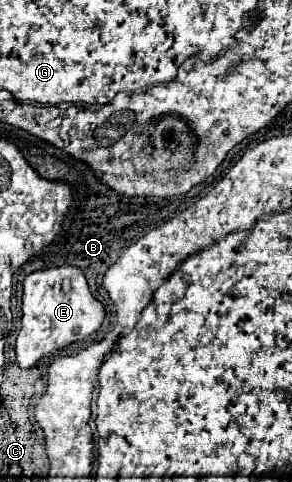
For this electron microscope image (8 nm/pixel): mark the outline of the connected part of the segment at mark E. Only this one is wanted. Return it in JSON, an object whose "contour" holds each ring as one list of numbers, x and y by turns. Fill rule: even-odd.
{"contour":[[50,267,24,279,22,329,16,339,16,361,22,369,34,367,44,355,62,349,94,333,104,321,102,303,90,293,88,281,78,267]]}

